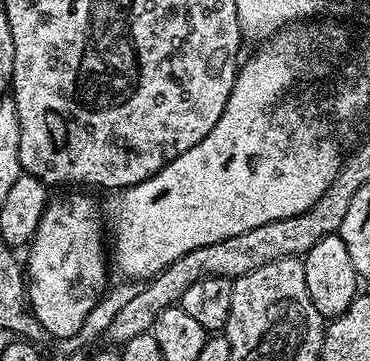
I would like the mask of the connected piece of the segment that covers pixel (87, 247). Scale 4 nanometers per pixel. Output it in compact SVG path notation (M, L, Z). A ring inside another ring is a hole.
M84 192L74 193L77 193L74 197L61 197L58 201L56 198L45 206L33 240L27 246L29 258L24 258L23 261L30 310L50 338L53 336L68 339L75 335L79 327L83 327L83 319L91 315L91 311L107 292L105 280L109 277L110 266L107 264L107 225L103 220L103 209L91 198L84 197L81 194Z

